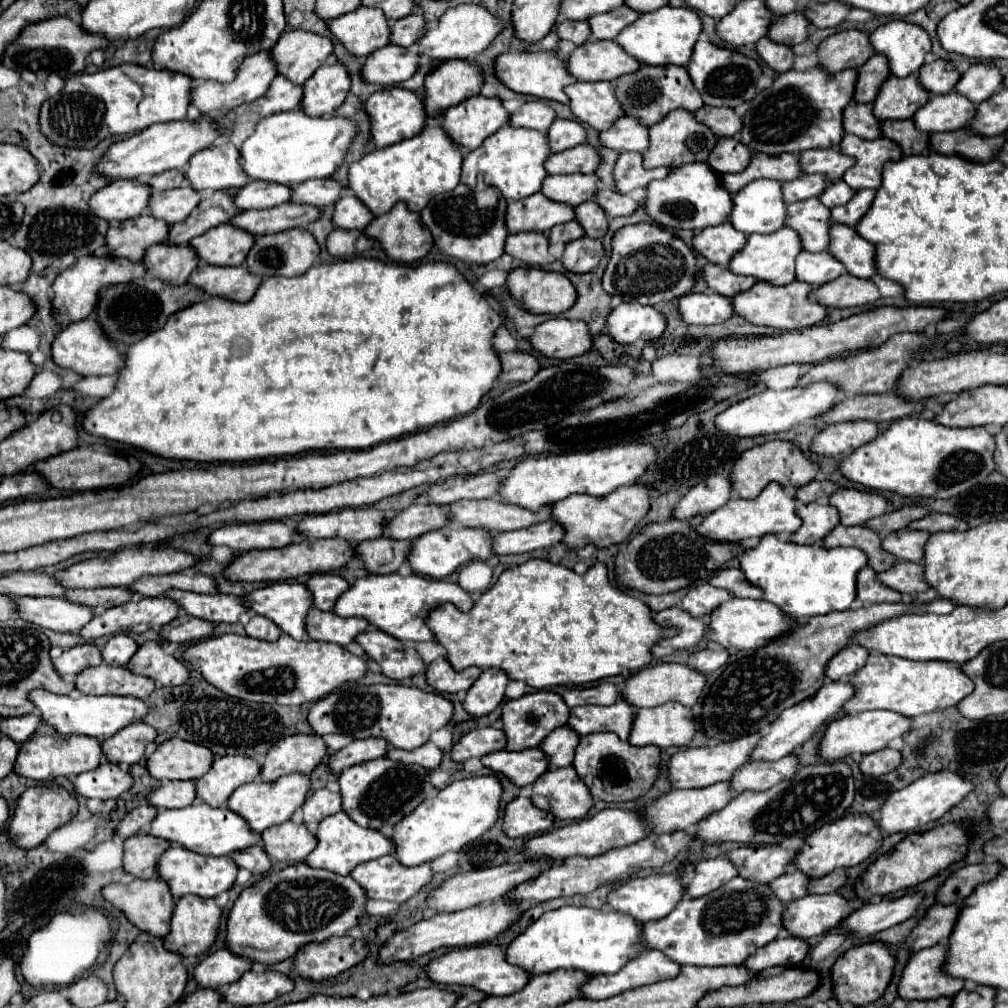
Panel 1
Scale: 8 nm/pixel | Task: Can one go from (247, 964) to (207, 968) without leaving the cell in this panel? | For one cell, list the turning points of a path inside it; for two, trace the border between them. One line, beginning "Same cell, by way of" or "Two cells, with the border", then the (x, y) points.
Same cell, by way of (230, 965), (208, 969)

